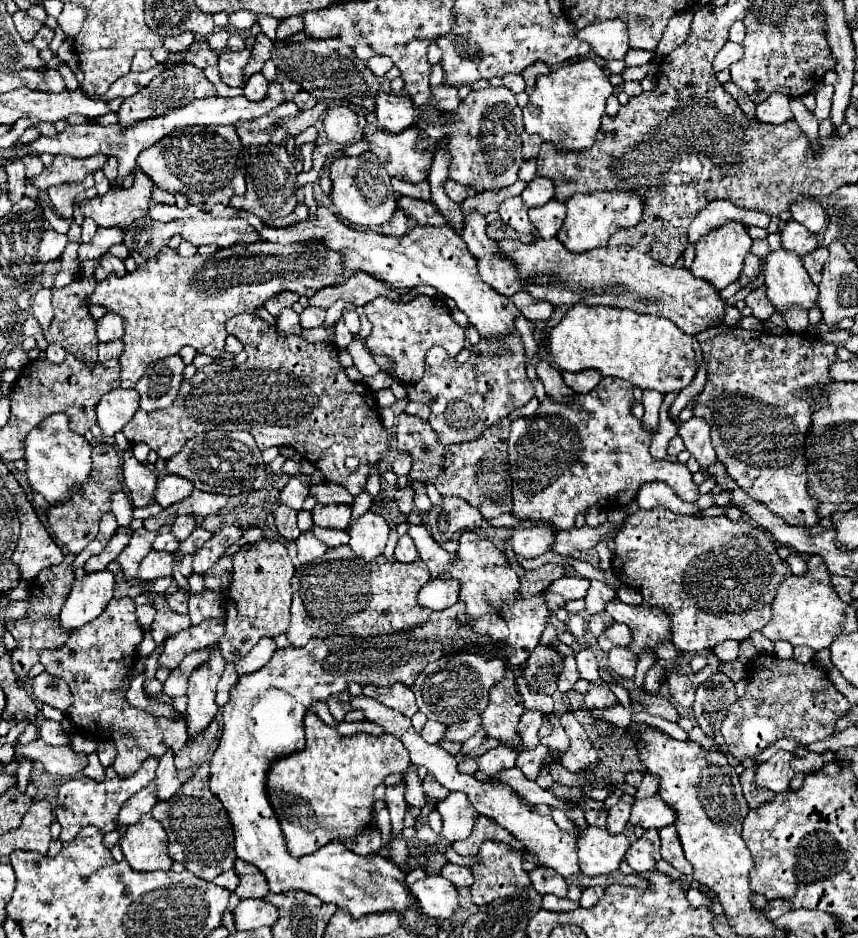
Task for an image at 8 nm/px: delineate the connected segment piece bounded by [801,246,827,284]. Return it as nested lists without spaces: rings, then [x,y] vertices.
[[[819,246],[819,248],[813,250],[811,254],[803,256],[801,260],[803,260],[803,266],[805,266],[807,274],[811,276],[811,280],[813,280],[815,284],[819,284],[819,282],[821,282],[821,270],[823,270],[823,264],[825,264],[825,260],[827,260],[827,248],[821,248],[821,246]]]

